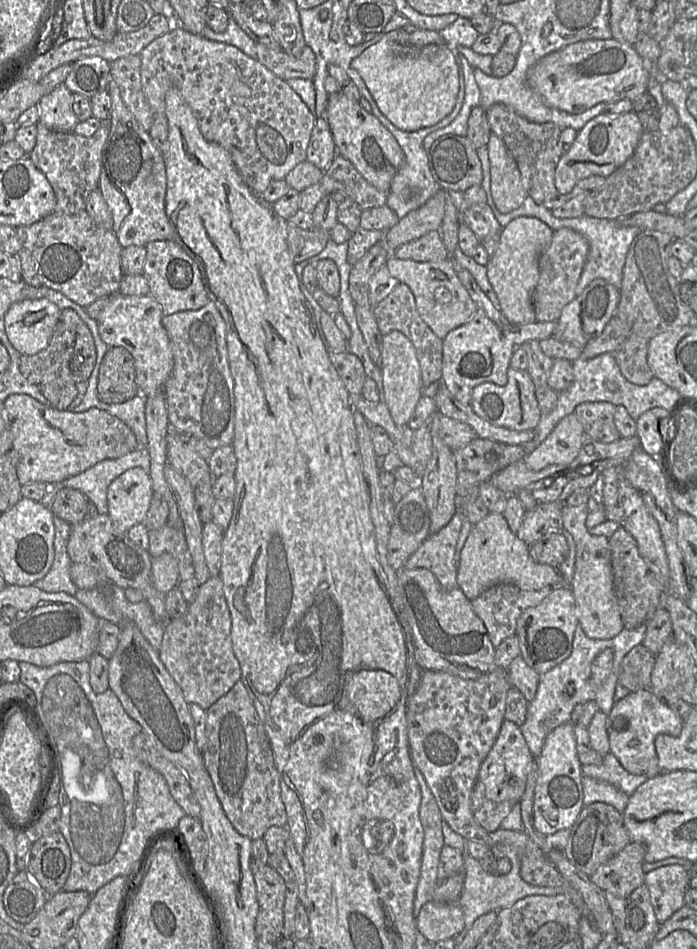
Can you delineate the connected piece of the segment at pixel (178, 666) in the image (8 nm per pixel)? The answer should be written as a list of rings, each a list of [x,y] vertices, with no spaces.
[[[211,576],[198,588],[195,599],[180,618],[165,623],[165,633],[158,648],[159,657],[183,692],[185,701],[207,710],[241,680],[241,667],[234,653],[231,639],[231,614],[223,591],[220,576]]]

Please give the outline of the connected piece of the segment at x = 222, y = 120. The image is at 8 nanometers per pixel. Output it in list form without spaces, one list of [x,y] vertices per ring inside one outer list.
[[[173,25],[169,32],[153,40],[139,55],[141,57],[141,84],[154,118],[155,115],[165,115],[165,94],[169,89],[176,88],[192,109],[204,138],[219,144],[229,153],[239,175],[255,194],[260,195],[273,181],[283,180],[297,164],[306,160],[307,147],[317,117],[309,110],[301,97],[287,84],[286,80],[277,77],[257,59],[246,55],[233,45],[207,39],[203,35],[193,34],[179,25]]]

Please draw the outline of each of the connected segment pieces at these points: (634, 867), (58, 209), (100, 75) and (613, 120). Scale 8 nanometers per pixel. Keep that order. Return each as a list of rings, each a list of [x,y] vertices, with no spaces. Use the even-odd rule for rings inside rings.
[[[631,841],[620,852],[602,864],[590,876],[591,881],[604,892],[627,898],[644,882],[645,847]]]
[[[110,118],[103,121],[101,126],[92,136],[85,137],[75,132],[60,132],[47,128],[41,122],[36,124],[37,136],[36,144],[28,158],[35,167],[40,170],[49,181],[56,197],[54,214],[71,215],[82,210],[86,210],[86,204],[89,194],[98,188],[101,168],[102,150],[109,134]]]
[[[84,57],[72,63],[71,71],[64,81],[72,92],[87,98],[106,91],[111,77],[111,63],[101,57]]]
[[[630,111],[617,116],[600,114],[578,131],[570,149],[561,156],[555,170],[555,187],[560,194],[568,194],[576,183],[592,175],[609,177],[635,152],[644,133],[638,113]]]

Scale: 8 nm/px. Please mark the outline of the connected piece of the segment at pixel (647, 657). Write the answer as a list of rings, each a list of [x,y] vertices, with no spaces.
[[[642,644],[632,648],[624,657],[618,683],[634,692],[649,689],[655,656]]]

